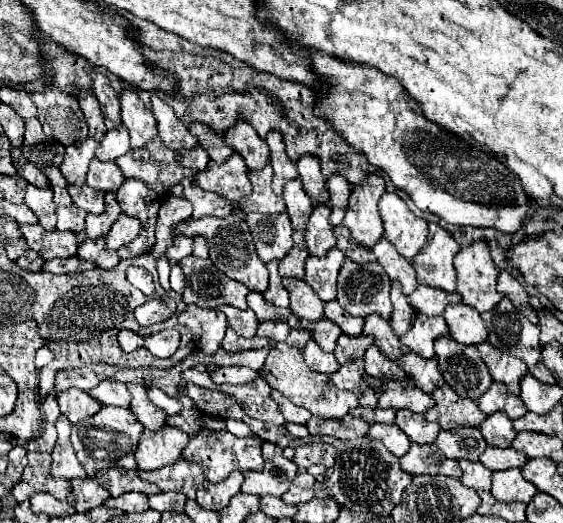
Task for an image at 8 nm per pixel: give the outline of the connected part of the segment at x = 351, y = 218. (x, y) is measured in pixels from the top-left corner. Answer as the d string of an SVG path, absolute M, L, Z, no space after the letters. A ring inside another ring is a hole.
M369 175L361 187L355 187L349 197L349 209L343 225L351 231L351 237L371 249L383 237L383 225L377 211L377 203L385 193L385 181L377 175Z

